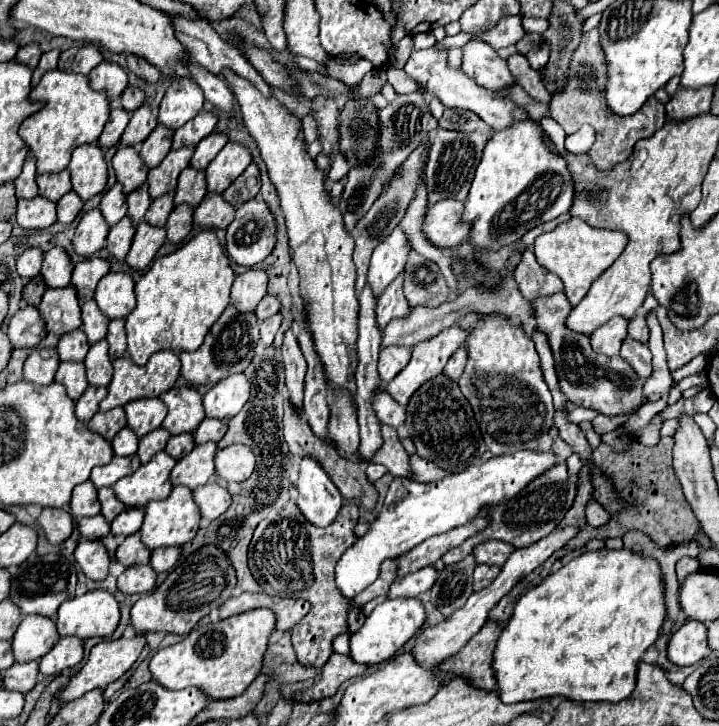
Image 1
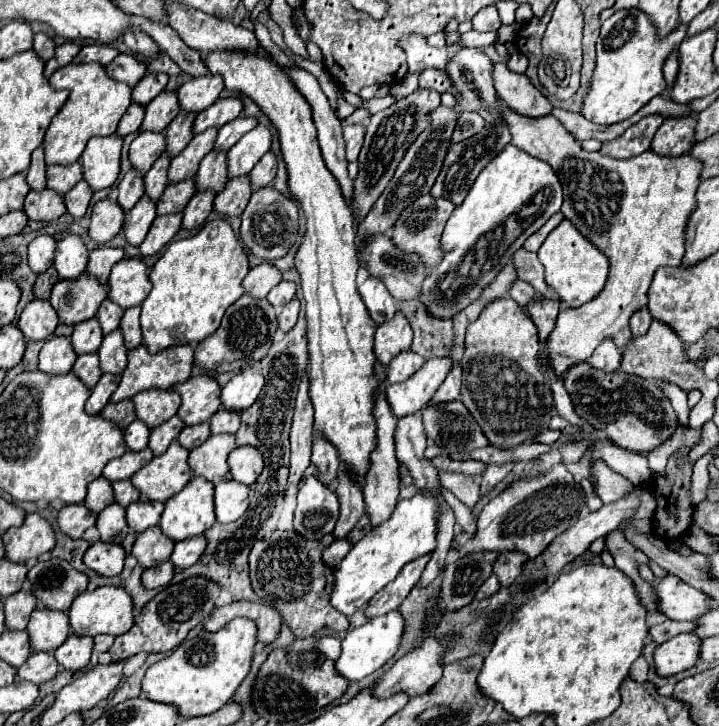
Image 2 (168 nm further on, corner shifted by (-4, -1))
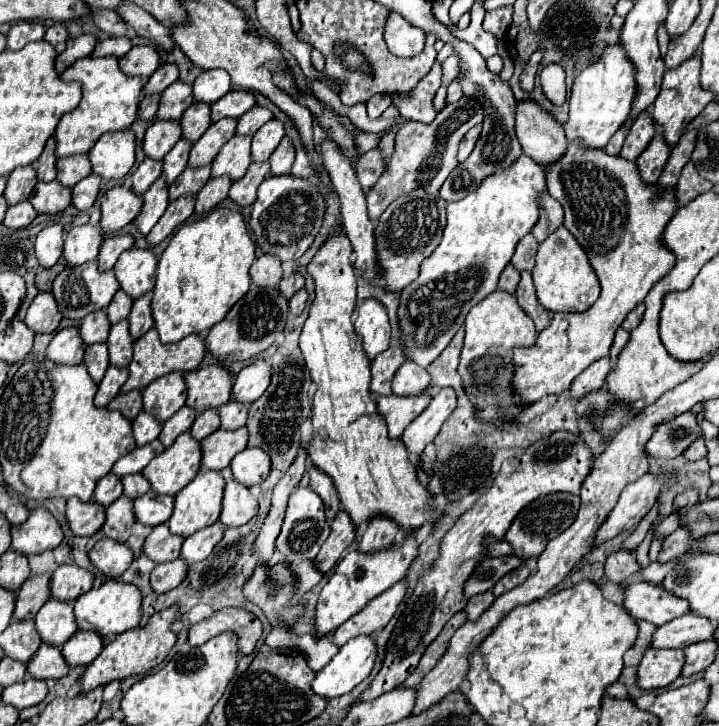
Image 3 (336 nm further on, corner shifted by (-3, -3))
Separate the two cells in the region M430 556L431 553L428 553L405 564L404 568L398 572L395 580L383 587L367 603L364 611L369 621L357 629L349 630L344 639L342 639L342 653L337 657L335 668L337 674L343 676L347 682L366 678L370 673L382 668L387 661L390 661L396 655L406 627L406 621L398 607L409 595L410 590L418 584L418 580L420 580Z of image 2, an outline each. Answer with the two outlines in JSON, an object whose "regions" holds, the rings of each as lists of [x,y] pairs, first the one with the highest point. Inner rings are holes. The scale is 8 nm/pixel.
{"regions":[[[[431,553],[418,557],[416,560],[409,561],[404,568],[398,572],[398,576],[391,584],[386,585],[373,597],[364,608],[368,618],[379,617],[385,613],[398,609],[400,604],[409,595],[410,590],[418,584],[420,576],[426,568]]],[[[393,609],[392,612],[385,613],[385,615],[369,618],[367,623],[357,629],[349,630],[342,639],[342,653],[335,662],[337,674],[343,676],[347,682],[353,682],[364,679],[370,673],[382,668],[399,650],[405,627],[406,621],[402,617],[402,612]]]]}

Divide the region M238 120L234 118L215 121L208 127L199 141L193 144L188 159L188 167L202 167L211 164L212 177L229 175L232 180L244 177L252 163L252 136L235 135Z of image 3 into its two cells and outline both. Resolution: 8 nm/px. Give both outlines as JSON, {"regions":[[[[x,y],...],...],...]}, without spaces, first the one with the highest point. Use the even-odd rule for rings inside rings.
{"regions":[[[[226,118],[211,124],[199,141],[193,144],[188,167],[202,167],[213,163],[221,147],[235,136],[237,123],[237,119]]],[[[233,136],[210,163],[212,177],[229,175],[232,180],[244,177],[252,163],[251,147],[252,136]]]]}

